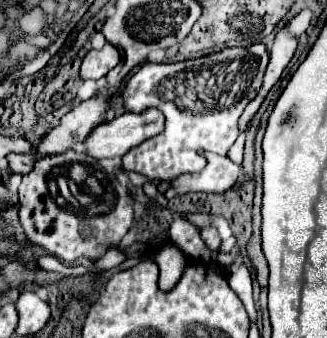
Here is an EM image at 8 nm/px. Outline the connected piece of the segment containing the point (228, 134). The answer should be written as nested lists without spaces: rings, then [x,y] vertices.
[[[264,44],[226,48],[204,58],[176,64],[146,62],[140,66],[122,92],[124,106],[128,112],[158,108],[166,116],[166,130],[132,148],[132,152],[122,158],[124,170],[144,174],[150,180],[172,180],[180,174],[200,172],[206,166],[206,158],[198,154],[198,150],[226,156],[238,138],[238,118],[246,104],[258,94],[266,66],[268,54]]]

